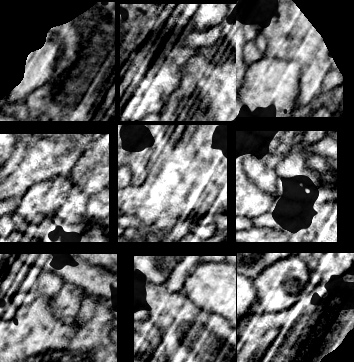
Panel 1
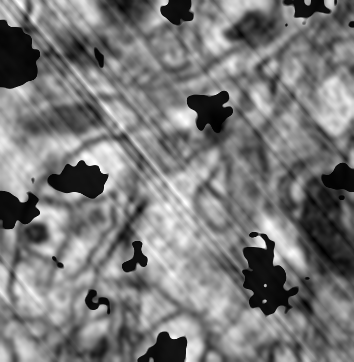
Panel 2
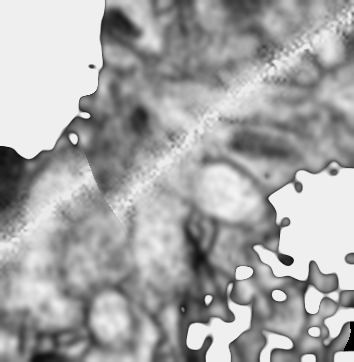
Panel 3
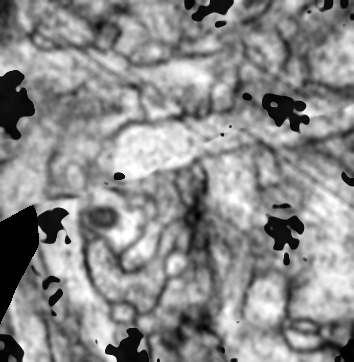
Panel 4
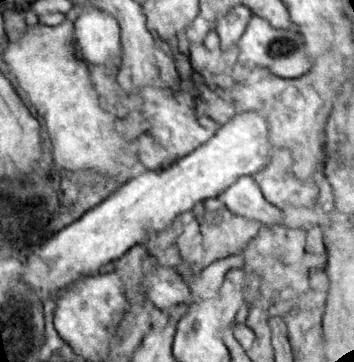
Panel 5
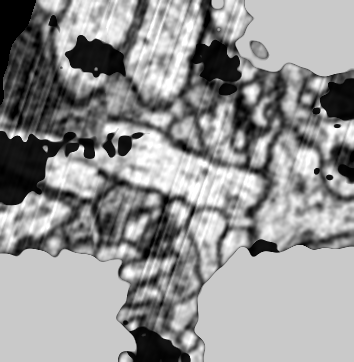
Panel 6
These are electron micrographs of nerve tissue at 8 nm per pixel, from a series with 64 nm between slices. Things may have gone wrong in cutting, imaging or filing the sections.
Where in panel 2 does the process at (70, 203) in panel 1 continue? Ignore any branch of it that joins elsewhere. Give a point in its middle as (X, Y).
(258, 110)

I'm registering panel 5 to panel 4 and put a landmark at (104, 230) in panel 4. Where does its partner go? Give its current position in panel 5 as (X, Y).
(275, 36)

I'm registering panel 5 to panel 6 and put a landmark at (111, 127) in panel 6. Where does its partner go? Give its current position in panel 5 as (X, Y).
(107, 208)

